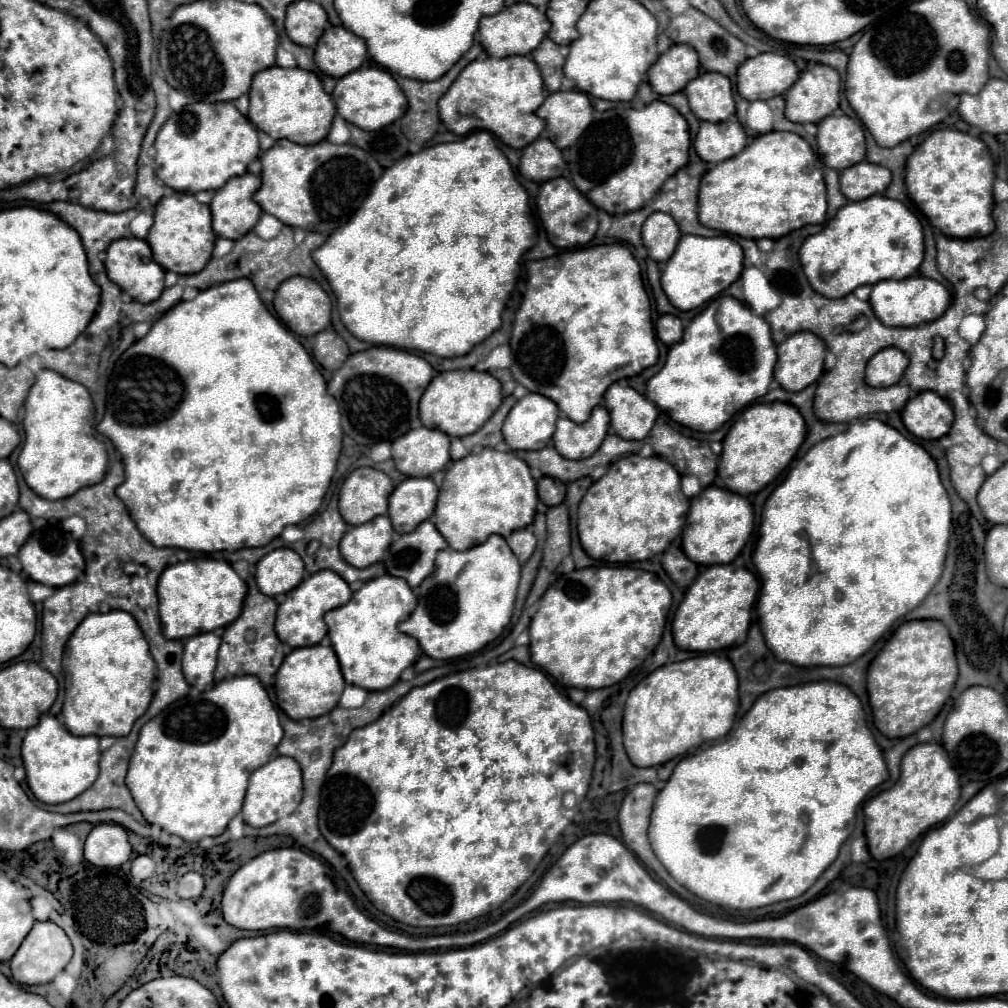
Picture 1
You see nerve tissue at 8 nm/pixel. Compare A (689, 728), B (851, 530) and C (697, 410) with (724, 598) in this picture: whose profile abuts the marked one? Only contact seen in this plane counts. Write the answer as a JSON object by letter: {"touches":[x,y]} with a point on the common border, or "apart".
{"A":{"touches":[710,651]},"B":{"touches":[759,589]},"C":"apart"}

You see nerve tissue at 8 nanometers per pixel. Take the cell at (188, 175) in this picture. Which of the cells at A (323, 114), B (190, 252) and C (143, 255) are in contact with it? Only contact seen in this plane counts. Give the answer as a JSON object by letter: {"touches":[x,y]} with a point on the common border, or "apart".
{"A":{"touches":[252,123]},"B":{"touches":[184,192]},"C":"apart"}

